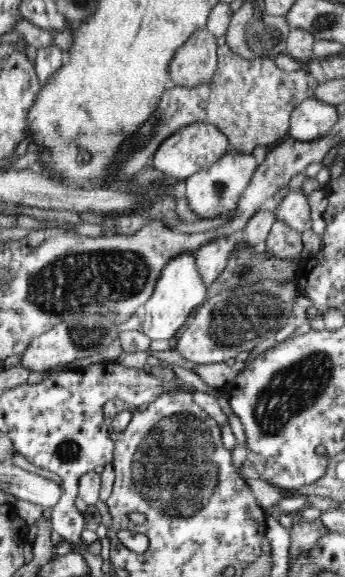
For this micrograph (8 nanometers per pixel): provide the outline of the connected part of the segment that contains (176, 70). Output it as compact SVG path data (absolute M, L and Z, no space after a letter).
M198 29L180 49L176 49L168 67L171 85L196 87L212 79L218 67L216 38L210 30Z

